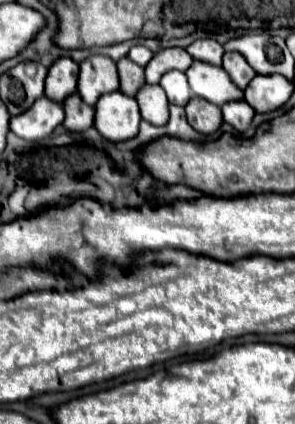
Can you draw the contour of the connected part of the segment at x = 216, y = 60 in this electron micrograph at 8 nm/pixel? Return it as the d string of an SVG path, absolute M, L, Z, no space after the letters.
M197 39L187 47L187 53L195 59L195 61L203 61L203 63L211 63L211 65L221 65L223 59L223 45L219 45L213 39Z

